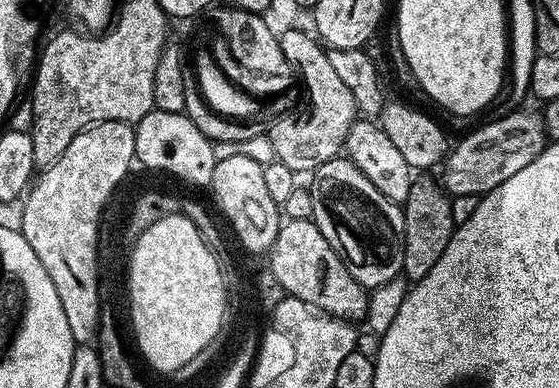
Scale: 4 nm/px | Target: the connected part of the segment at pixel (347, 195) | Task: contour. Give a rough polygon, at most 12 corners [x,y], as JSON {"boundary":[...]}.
{"boundary":[[340,155],[309,182],[314,223],[368,291],[402,274],[405,219]]}

